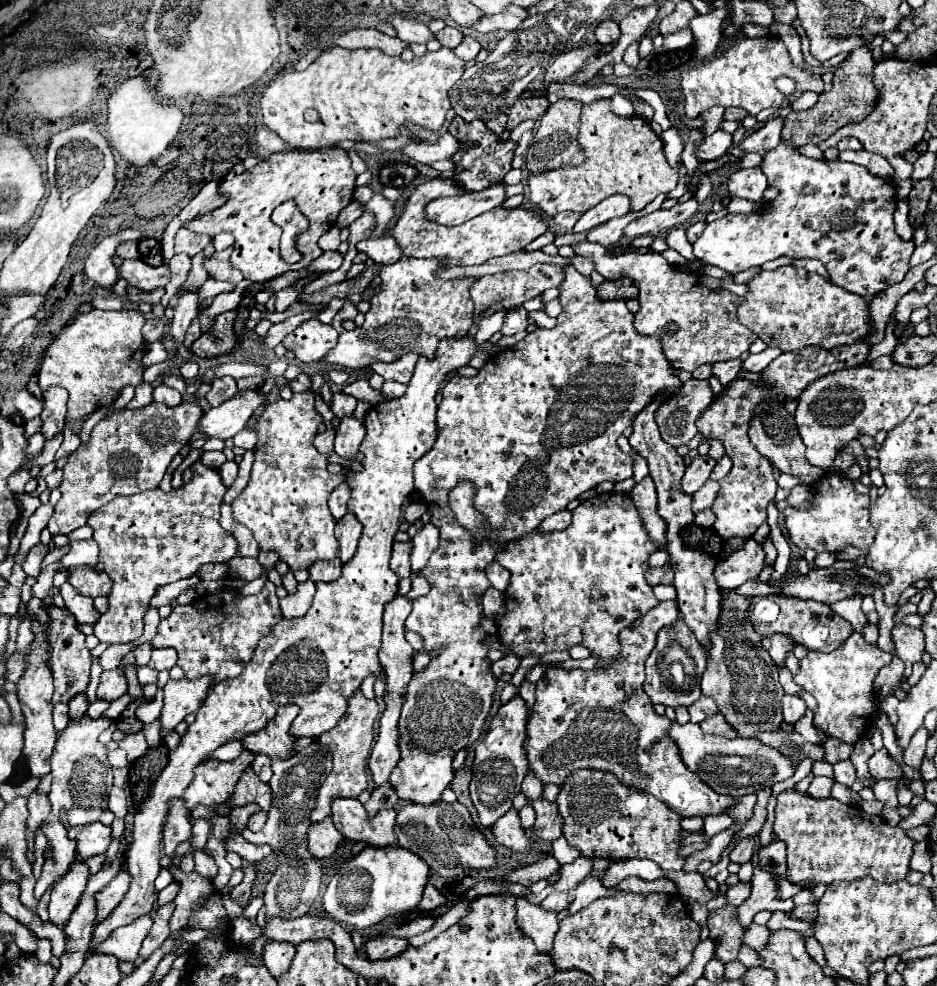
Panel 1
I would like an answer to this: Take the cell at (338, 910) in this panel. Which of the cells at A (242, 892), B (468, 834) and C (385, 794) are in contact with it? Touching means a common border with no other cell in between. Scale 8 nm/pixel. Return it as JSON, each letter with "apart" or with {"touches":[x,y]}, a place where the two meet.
{"A":"apart","B":{"touches":[416,854]},"C":"apart"}

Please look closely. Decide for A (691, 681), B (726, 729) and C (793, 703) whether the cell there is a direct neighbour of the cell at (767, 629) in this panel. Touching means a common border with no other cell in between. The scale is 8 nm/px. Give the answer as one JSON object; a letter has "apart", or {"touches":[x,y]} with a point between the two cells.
{"A":"apart","B":"apart","C":"apart"}

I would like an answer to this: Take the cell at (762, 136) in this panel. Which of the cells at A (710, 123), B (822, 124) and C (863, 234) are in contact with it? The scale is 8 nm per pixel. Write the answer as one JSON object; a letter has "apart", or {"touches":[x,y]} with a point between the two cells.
{"A":"apart","B":{"touches":[781,130]},"C":{"touches":[771,150]}}

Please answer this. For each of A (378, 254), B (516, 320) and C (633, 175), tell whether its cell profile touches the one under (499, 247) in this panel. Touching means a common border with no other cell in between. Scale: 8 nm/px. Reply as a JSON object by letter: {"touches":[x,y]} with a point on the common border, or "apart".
{"A":{"touches":[395,242]},"B":"apart","C":{"touches":[537,210]}}

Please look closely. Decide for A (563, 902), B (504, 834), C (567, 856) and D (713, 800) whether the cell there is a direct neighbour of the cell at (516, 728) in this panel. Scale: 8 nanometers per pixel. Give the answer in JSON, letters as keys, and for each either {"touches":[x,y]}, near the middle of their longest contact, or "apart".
{"A":"apart","B":{"touches":[501,816]},"C":"apart","D":{"touches":[525,739]}}

